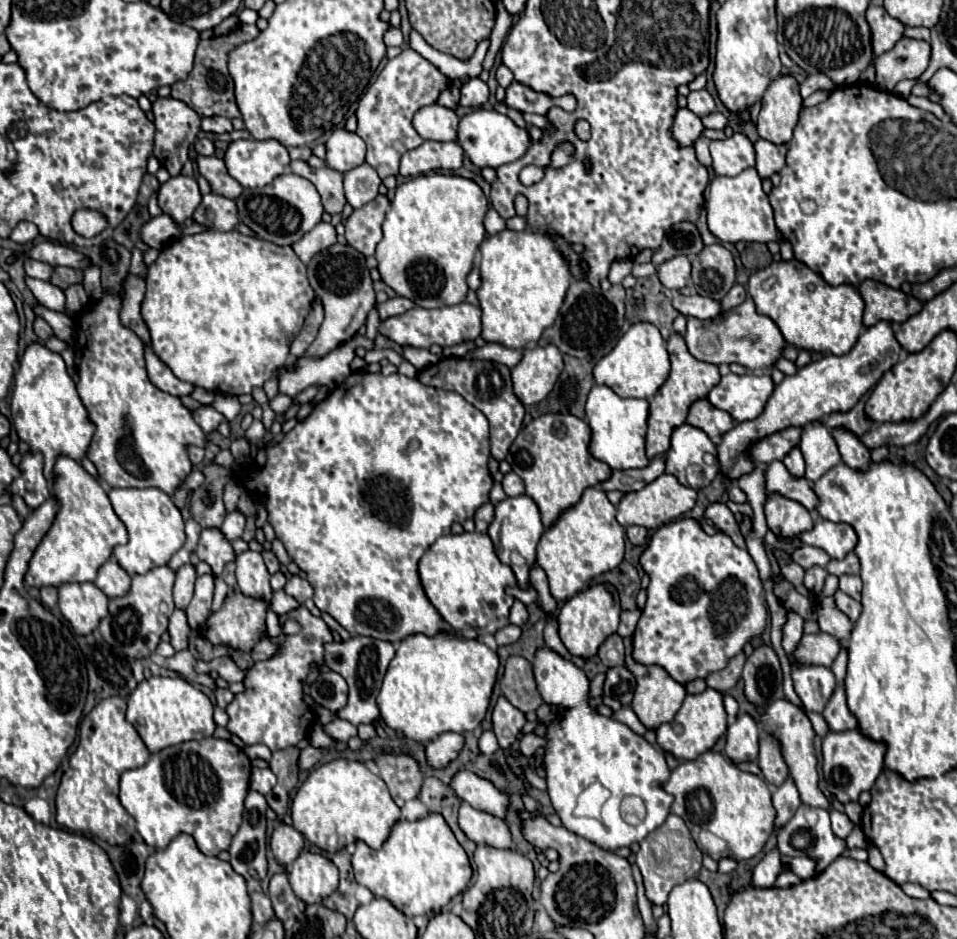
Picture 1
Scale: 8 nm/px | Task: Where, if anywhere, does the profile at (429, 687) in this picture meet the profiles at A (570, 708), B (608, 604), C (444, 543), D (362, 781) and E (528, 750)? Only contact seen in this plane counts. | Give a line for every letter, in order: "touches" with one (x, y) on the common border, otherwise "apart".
A: apart
B: apart
C: touches (466, 636)
D: apart
E: apart

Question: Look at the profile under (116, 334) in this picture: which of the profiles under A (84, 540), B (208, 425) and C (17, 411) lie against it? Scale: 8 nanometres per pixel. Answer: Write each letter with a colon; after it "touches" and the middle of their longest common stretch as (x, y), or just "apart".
A: touches (103, 482)
B: touches (197, 424)
C: touches (87, 415)

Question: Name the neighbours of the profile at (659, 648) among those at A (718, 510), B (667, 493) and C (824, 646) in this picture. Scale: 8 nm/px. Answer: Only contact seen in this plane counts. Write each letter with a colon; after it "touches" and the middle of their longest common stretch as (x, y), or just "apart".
A: touches (731, 539)
B: touches (670, 521)
C: apart

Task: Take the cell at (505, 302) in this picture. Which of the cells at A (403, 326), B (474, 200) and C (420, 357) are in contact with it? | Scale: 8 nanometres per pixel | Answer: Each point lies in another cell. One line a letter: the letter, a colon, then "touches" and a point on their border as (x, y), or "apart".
A: touches (481, 319)
B: touches (480, 245)
C: apart

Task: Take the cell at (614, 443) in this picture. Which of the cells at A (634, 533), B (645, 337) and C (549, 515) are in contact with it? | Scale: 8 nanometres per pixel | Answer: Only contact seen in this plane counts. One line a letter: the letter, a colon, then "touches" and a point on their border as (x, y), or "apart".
A: apart
B: touches (619, 394)
C: touches (591, 452)

